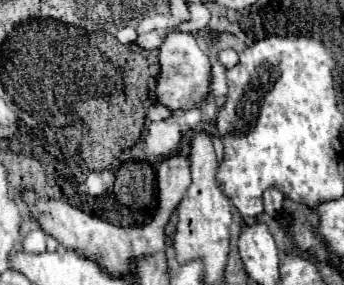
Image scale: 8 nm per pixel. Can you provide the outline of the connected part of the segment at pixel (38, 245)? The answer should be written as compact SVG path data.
M40 228L28 232L26 238L24 238L24 250L26 252L34 252L34 254L44 252L46 250L46 234Z

